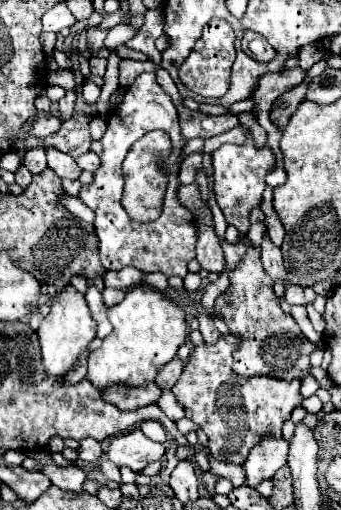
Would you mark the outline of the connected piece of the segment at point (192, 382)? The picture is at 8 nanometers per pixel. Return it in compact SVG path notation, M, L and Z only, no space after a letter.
M220 335L214 345L194 347L180 381L172 387L176 399L184 405L186 417L202 427L210 439L210 457L222 463L242 465L250 449L262 435L282 435L282 423L304 401L300 381L276 381L272 377L238 377L232 371L232 353L238 349L240 339L234 335Z

